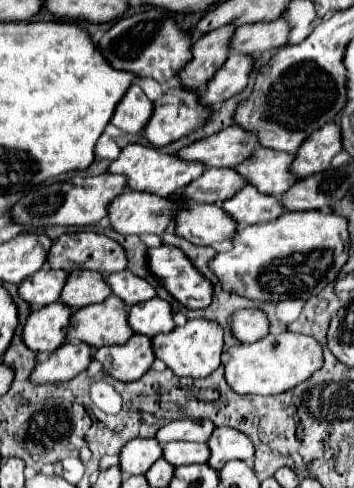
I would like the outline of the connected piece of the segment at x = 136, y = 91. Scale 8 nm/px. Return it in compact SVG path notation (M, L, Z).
M134 82L128 88L128 94L118 102L114 116L110 120L110 124L114 124L116 128L124 130L126 134L138 134L144 130L146 120L152 114L152 102L148 100L148 96L142 92L142 88Z

